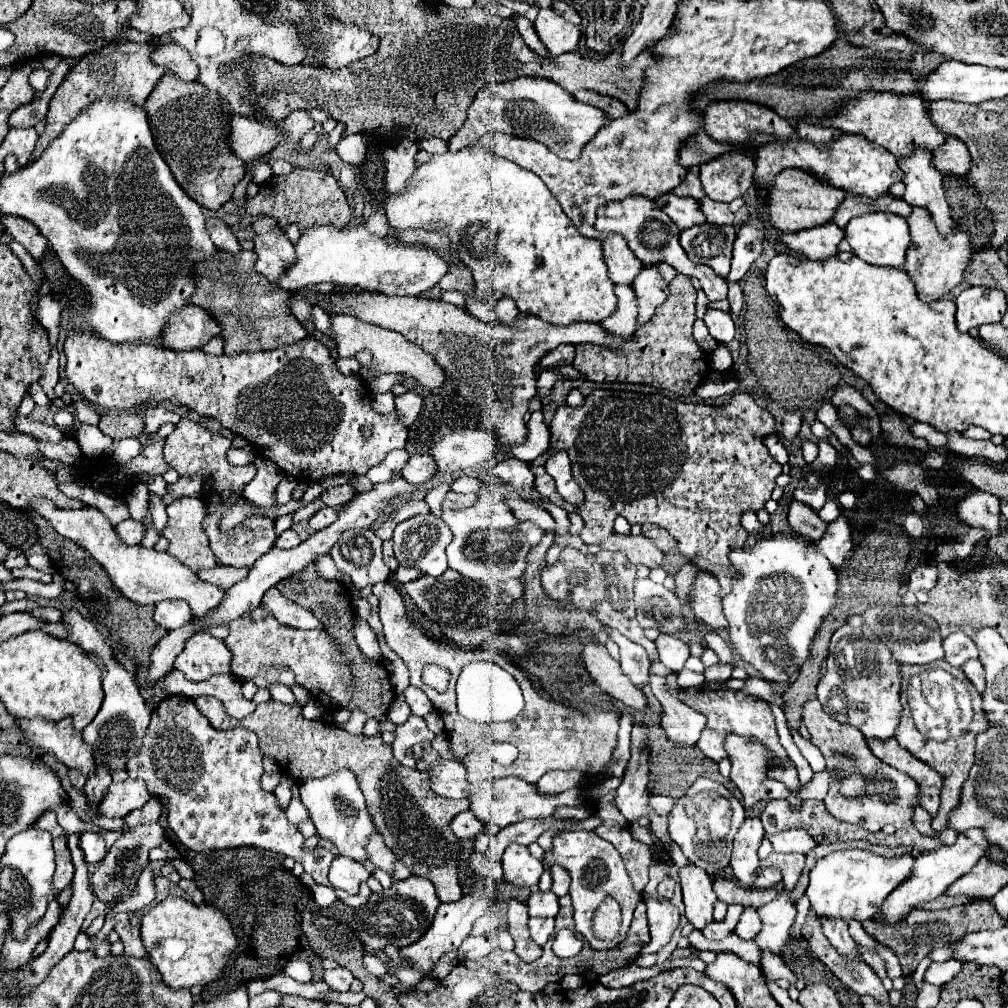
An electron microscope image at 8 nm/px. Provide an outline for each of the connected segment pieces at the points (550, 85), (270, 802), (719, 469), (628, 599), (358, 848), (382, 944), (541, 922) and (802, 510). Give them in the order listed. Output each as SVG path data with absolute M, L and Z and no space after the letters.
M516 78L512 82L484 86L468 108L464 126L448 142L448 150L456 152L480 140L488 132L506 132L518 138L532 138L546 144L558 158L576 160L582 148L596 136L606 124L604 114L590 106L574 100L572 94L564 92L558 84L546 78Z
M168 696L152 712L148 724L148 736L144 736L144 748L140 754L128 758L126 772L130 778L140 778L146 782L146 788L160 798L168 800L168 824L178 836L178 840L196 852L206 850L224 850L236 846L256 846L266 848L284 856L292 856L304 866L304 872L314 878L316 884L328 886L328 868L334 856L324 848L304 850L304 836L298 828L284 816L276 804L276 796L260 788L262 770L262 752L258 736L246 728L234 730L214 730L210 722L200 714L196 704L186 696Z
M594 390L578 408L562 404L550 422L550 450L566 450L570 454L574 480L586 496L580 516L586 524L596 522L596 528L584 528L582 540L586 544L600 544L604 538L614 534L616 516L624 516L630 524L658 524L678 540L680 552L698 570L710 572L718 578L722 586L720 594L726 596L726 592L732 592L734 582L740 578L736 568L732 568L730 552L732 548L748 544L748 532L742 528L740 518L746 510L758 512L764 508L776 486L776 476L782 474L782 466L762 444L764 436L776 434L772 414L760 408L746 392L734 394L726 406L684 402L660 392L638 394L610 390L610 396L616 394L616 398L608 398L606 394L608 390Z
M566 546L562 548L560 560L554 566L542 570L542 586L550 598L560 602L572 602L576 608L586 608L602 624L620 630L628 640L641 644L653 662L657 651L655 642L644 636L644 628L640 628L634 614L634 592L632 592L634 574L636 566L630 564L622 552L602 550L598 554L588 554L572 546Z
M338 770L332 776L324 776L324 778L312 778L312 780L304 780L300 784L300 800L306 806L306 810L310 812L310 818L316 826L318 836L328 838L330 842L334 842L334 846L338 848L338 852L342 856L348 856L352 860L366 860L366 838L376 830L370 814L366 812L366 804L364 804L364 794L360 792L358 780L352 772Z
M410 876L406 880L394 882L388 892L382 890L380 894L372 894L370 900L358 908L356 934L370 954L384 950L388 944L398 948L414 944L432 926L438 904L440 900L434 892L434 886L426 878Z
M530 918L530 936L538 946L544 946L554 934L554 918Z
M798 500L790 502L790 510L788 510L788 522L792 526L792 530L812 542L820 540L824 536L824 530L828 528L828 522L824 522L818 512L812 512L812 508L800 504Z

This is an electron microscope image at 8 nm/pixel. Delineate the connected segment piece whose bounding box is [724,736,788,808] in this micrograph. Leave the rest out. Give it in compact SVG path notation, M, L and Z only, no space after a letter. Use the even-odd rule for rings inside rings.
M728 736L726 746L732 762L730 780L738 786L744 798L744 806L752 806L760 800L788 798L788 788L780 780L768 776L768 752L756 744L756 740L744 740L744 736Z

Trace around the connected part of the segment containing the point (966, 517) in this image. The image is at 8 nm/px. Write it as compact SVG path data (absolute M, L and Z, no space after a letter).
M972 490L964 500L956 504L958 516L970 526L982 526L990 530L992 536L998 534L1000 518L1000 500L984 490Z

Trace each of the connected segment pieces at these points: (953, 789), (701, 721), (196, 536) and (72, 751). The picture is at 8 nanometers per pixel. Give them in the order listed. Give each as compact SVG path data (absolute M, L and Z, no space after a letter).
M976 692L976 702L974 702L974 710L976 710L976 716L974 716L974 722L970 726L968 732L964 732L964 736L960 738L950 738L946 742L936 742L936 740L928 740L926 736L922 736L916 726L914 726L914 720L908 712L908 706L904 704L902 706L902 714L900 714L900 724L896 728L896 740L902 748L906 748L908 752L912 752L916 758L920 758L922 762L930 764L940 776L944 776L944 786L942 786L942 804L940 804L940 810L936 814L936 818L932 820L932 828L934 830L942 830L946 824L948 824L948 814L952 808L958 806L958 800L960 800L960 790L962 790L962 782L966 780L972 764L974 764L974 746L976 746L976 736L978 732L984 732L988 728L988 720L984 716L984 708L982 708L982 696Z
M652 676L650 686L652 686L654 698L664 708L664 718L660 720L660 726L664 728L666 736L680 746L694 746L696 740L700 738L702 728L706 726L704 714L692 710L676 696L672 696L662 676Z
M178 498L174 504L170 504L166 508L168 512L168 524L162 532L164 538L168 538L170 546L168 546L168 554L178 558L182 564L186 564L190 570L200 570L200 568L214 568L218 564L218 560L214 558L210 544L208 544L208 536L204 532L204 516L206 516L206 504L200 498Z
M46 718L20 720L20 728L32 746L52 752L68 768L78 768L84 774L94 772L96 764L92 750L84 744L82 732L74 728L72 718L62 718L58 722L50 722Z

